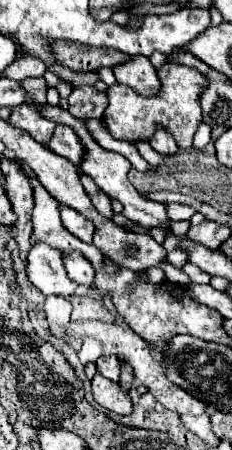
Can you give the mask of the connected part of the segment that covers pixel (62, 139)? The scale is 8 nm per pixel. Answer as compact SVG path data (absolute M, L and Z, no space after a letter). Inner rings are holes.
M55 126L53 138L49 138L47 148L51 148L55 154L71 160L75 166L79 166L83 158L83 146L79 142L79 136L69 126Z

